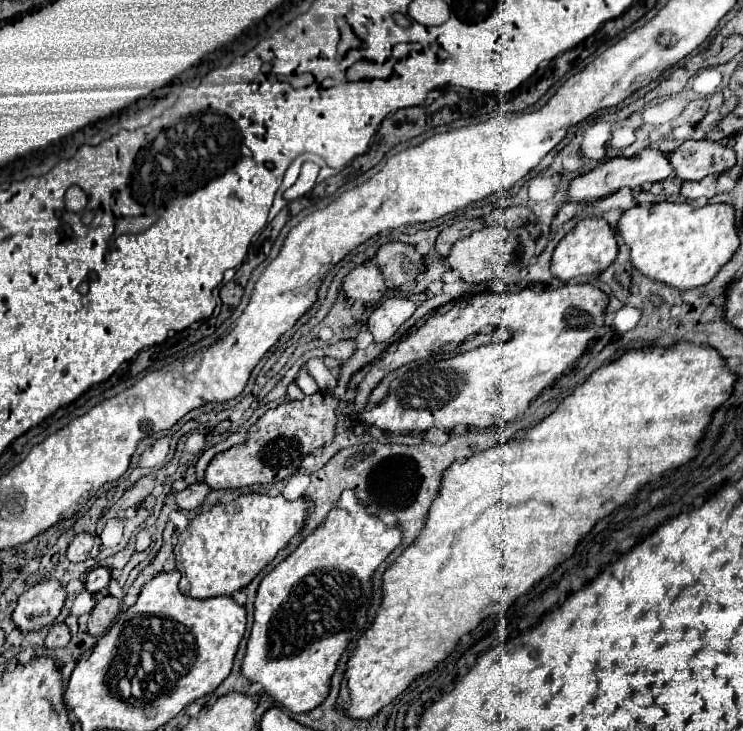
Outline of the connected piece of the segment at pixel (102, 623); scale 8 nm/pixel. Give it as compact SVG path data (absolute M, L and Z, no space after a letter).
M105 596L99 598L99 602L95 604L91 616L89 616L89 624L87 624L87 632L91 636L103 636L107 632L107 628L111 626L113 618L119 614L121 610L121 602L113 596Z

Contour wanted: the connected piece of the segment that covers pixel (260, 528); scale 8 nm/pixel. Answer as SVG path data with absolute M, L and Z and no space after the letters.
M247 494L239 496L229 504L215 504L211 510L201 512L195 520L189 522L185 532L179 534L179 542L175 546L177 570L181 572L179 590L197 600L215 598L215 596L233 596L237 590L243 590L299 532L299 528L305 522L305 508L307 508L305 498L289 502L281 494L277 496Z

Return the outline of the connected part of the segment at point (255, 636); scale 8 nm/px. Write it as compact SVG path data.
M345 490L337 506L327 514L323 524L315 528L295 552L291 552L273 572L269 572L255 596L255 624L247 640L241 674L251 684L261 684L265 694L291 712L309 712L323 702L341 652L347 642L367 626L367 610L371 604L371 574L399 546L401 534L397 526L385 526L379 518L365 512L363 504L351 490Z

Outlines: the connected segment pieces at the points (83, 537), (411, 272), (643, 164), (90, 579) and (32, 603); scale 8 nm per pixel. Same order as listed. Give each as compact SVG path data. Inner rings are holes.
M81 532L75 536L75 540L67 548L67 560L69 562L83 562L89 558L95 558L99 554L99 542L87 532Z
M395 242L383 244L371 260L383 274L389 286L403 286L405 282L413 282L421 274L423 256L415 252L413 246Z
M649 148L633 158L611 158L607 162L599 164L597 168L593 168L591 172L575 176L567 186L567 202L595 202L595 200L615 194L621 188L631 188L631 190L647 188L669 176L671 176L671 166L669 166L667 156L663 156L659 150Z
M95 568L93 572L89 572L89 576L85 580L87 592L91 592L91 594L101 592L109 584L109 578L111 578L111 572L107 568Z
M43 580L19 598L13 610L13 622L21 632L39 632L55 622L63 604L63 586L57 580Z

